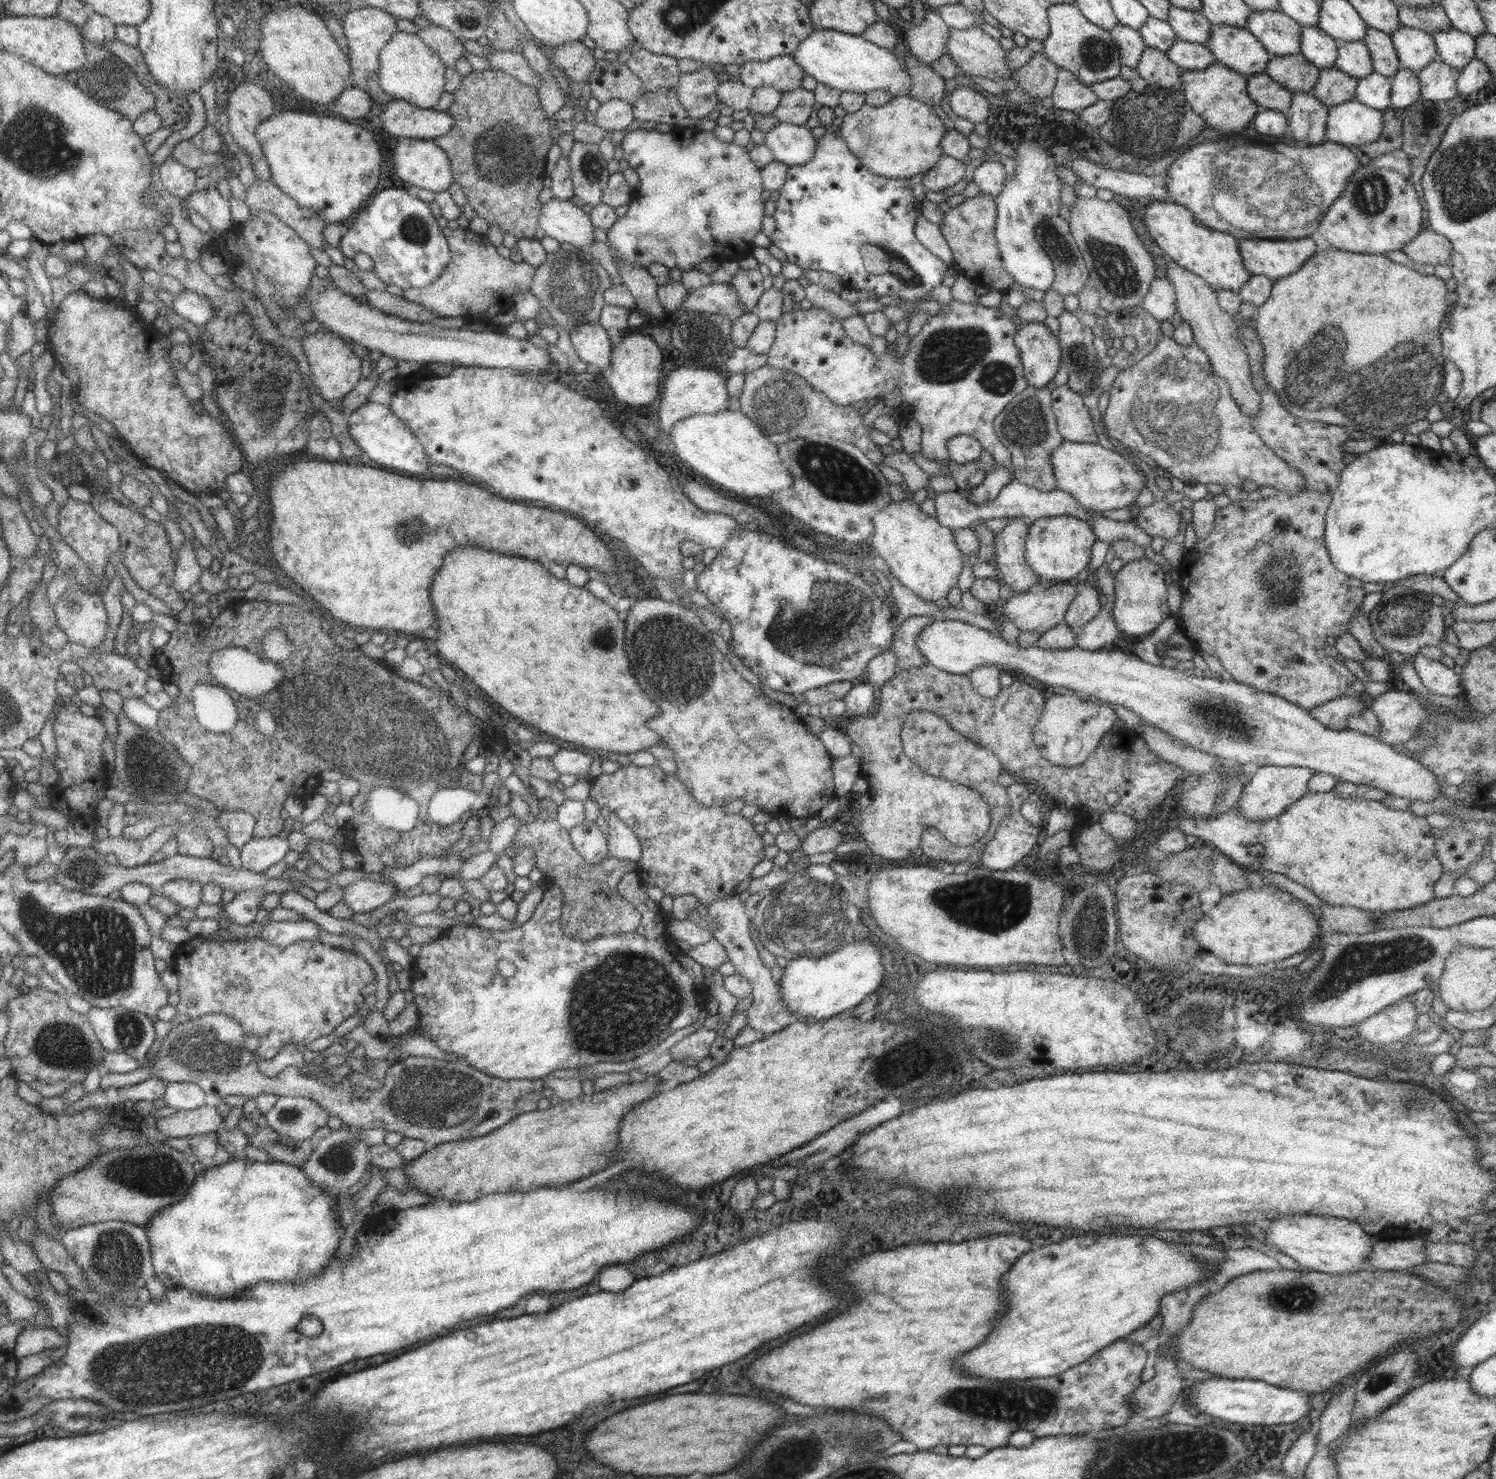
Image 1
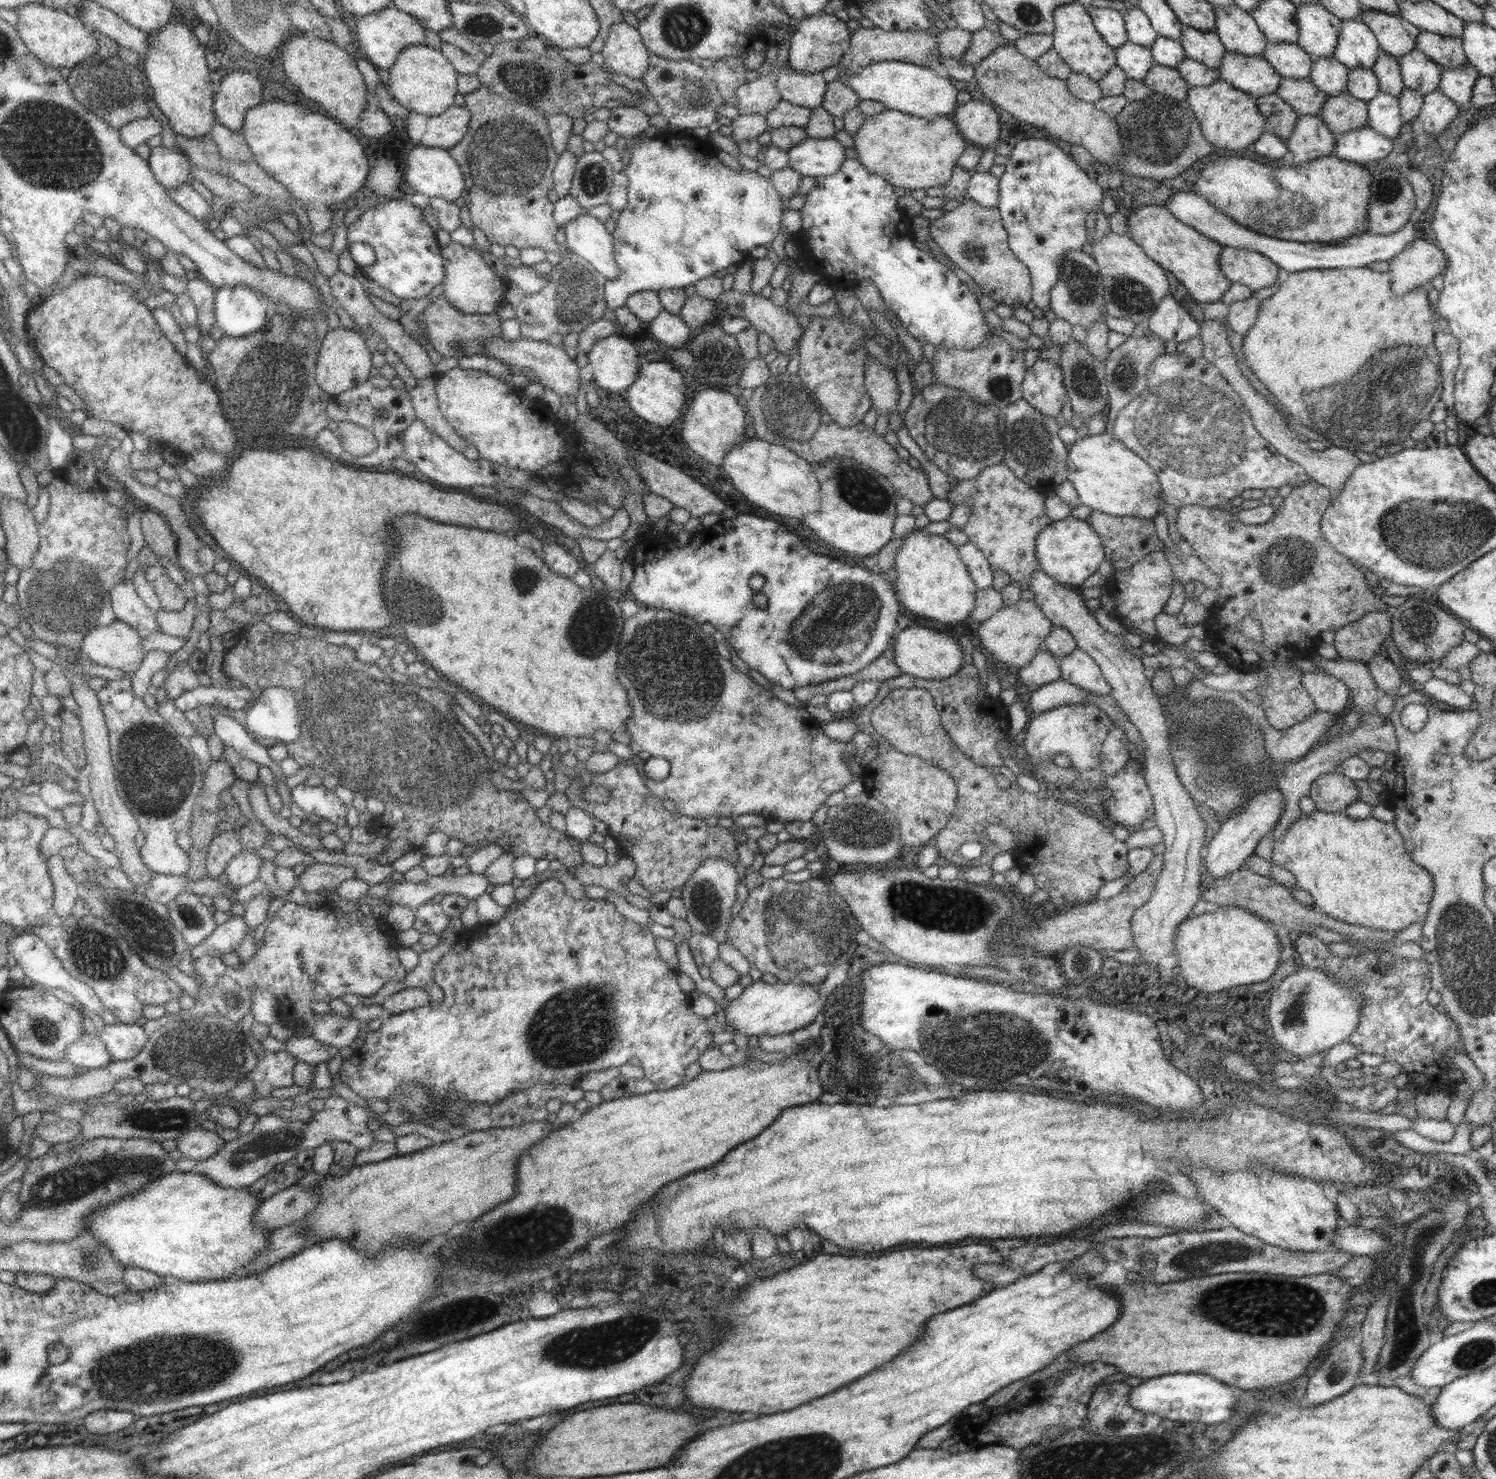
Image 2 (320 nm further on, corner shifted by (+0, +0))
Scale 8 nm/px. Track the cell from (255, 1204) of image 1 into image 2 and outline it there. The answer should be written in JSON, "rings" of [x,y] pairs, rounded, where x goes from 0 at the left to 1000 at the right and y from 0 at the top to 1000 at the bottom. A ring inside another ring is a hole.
{"rings":[[[117,791],[98,800],[88,809],[82,809],[68,816],[67,819],[61,819],[57,832],[59,832],[64,838],[67,838],[82,857],[96,857],[107,863],[122,866],[146,865],[153,860],[163,860],[163,855],[169,852],[178,842],[181,832],[168,828],[168,821],[175,811],[167,808],[164,803],[149,803],[135,794]]]}

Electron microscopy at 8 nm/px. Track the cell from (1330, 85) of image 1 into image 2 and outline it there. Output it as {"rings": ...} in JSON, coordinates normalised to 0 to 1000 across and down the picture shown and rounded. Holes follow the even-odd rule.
{"rings":[[[900,61],[894,65],[887,66],[882,78],[887,88],[892,92],[914,84],[914,70],[907,68]]]}

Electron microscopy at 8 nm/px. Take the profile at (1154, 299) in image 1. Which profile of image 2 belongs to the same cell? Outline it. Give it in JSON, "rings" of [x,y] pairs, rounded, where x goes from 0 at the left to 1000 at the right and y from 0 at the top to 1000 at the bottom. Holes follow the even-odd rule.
{"rings":[[[780,198],[766,216],[766,222],[771,229],[791,231],[801,227],[802,220],[789,208],[789,204]]]}

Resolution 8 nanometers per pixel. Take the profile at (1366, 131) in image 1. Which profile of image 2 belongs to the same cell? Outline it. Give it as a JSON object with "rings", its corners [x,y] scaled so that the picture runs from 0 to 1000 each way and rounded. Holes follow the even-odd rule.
{"rings":[[[914,85],[893,92],[890,104],[894,108],[907,112],[917,110],[930,103],[930,93],[920,91]]]}

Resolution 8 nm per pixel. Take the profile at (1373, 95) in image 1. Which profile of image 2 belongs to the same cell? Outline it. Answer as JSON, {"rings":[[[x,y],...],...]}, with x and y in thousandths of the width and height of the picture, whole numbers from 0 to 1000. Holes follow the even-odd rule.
{"rings":[[[921,63],[914,69],[914,86],[926,93],[934,92],[935,87],[939,84],[936,79],[934,66]]]}

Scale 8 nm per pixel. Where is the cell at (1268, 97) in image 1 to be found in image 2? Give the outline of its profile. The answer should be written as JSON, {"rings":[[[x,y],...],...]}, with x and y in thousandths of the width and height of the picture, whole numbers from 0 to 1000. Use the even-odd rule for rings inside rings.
{"rings":[[[852,63],[840,66],[841,75],[845,78],[846,87],[854,93],[861,94],[864,89],[868,77]]]}

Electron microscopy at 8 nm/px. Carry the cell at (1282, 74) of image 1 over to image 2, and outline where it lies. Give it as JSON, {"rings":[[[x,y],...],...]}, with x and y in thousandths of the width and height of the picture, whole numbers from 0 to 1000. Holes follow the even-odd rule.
{"rings":[[[856,52],[852,64],[863,72],[868,78],[882,78],[888,66],[880,61],[875,53]]]}

